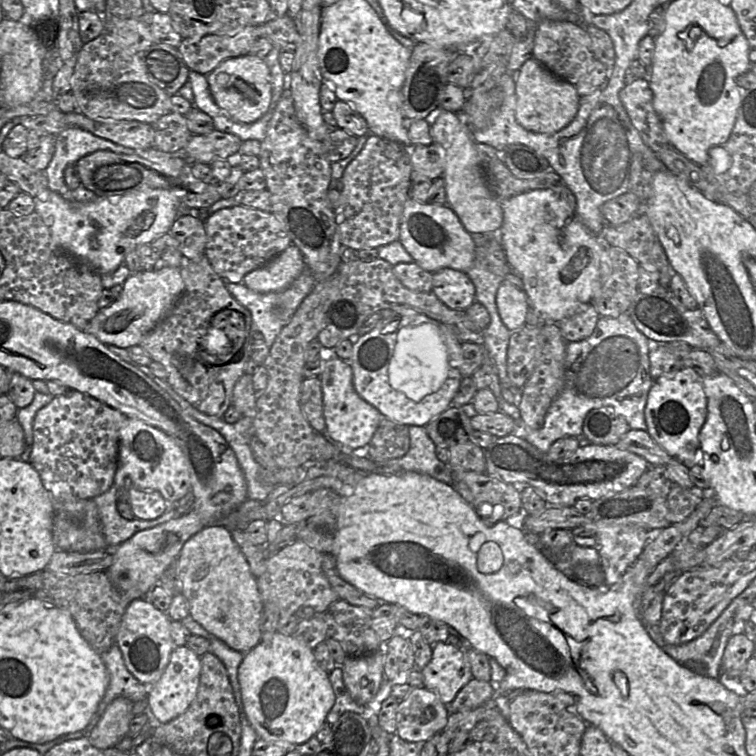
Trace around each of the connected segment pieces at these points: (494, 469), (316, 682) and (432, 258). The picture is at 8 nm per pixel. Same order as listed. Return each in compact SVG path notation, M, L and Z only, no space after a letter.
M515 434L497 438L485 450L486 474L502 482L518 487L532 486L541 492L549 506L572 507L577 500L587 498L592 501L622 492L635 485L639 478L650 466L641 456L619 449L616 445L597 445L584 442L572 455L563 458L552 458L548 453L543 453Z
M279 631L263 633L262 640L245 654L239 667L238 680L248 720L259 739L268 741L287 741L293 745L307 742L322 728L336 700L329 673L319 666L314 650L294 635L285 635Z
M409 199L401 218L399 240L415 262L431 273L444 268L467 273L475 260L476 246L473 237L448 204Z

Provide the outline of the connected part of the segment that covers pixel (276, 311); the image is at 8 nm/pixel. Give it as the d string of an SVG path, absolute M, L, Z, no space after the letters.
M306 268L292 285L276 292L256 292L248 288L243 282L233 283L225 281L225 283L233 297L250 311L252 316L252 331L260 331L263 333L265 342L271 350L280 331L291 321L299 306L310 294L317 282L310 269Z

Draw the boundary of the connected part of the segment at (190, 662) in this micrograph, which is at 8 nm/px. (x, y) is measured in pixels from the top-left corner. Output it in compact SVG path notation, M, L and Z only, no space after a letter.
M187 645L175 646L168 665L159 680L149 686L148 705L160 723L167 723L183 714L196 698L201 674L201 657Z

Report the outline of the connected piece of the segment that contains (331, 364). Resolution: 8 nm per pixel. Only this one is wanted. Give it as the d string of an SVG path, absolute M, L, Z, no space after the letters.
M337 356L332 357L326 362L325 370L320 378L326 422L324 434L332 442L340 442L352 451L367 446L385 417L356 392L351 365Z

